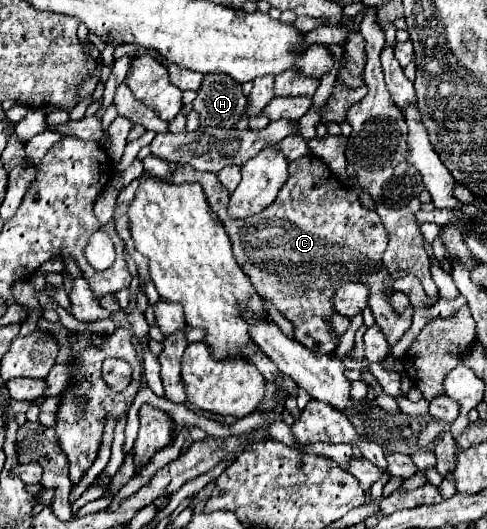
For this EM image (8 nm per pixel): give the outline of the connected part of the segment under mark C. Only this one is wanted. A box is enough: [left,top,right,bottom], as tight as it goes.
[171,156,413,354]

